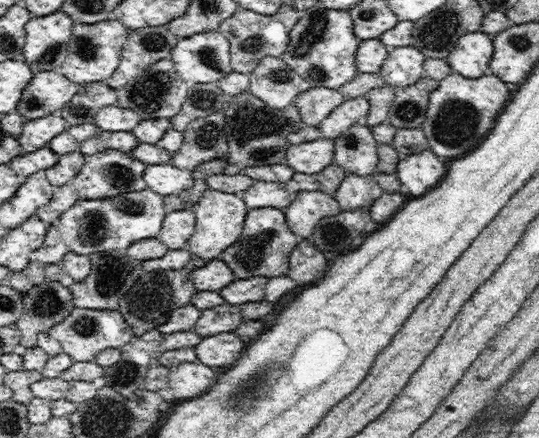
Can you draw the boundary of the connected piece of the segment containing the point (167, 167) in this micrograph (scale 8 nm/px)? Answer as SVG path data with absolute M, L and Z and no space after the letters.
M151 164L144 169L143 179L154 192L164 196L180 194L193 185L193 171L168 164Z

